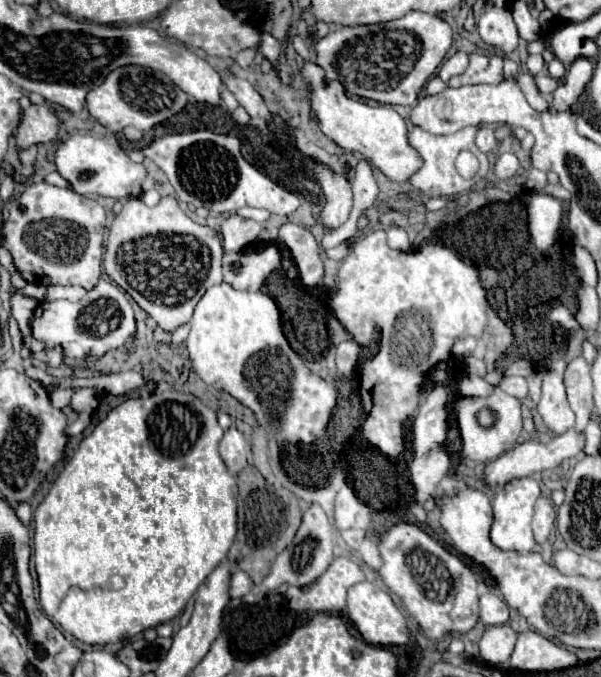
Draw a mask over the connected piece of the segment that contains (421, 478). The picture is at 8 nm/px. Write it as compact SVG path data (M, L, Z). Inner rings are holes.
M443 446L433 448L421 458L415 458L409 466L409 472L411 472L411 482L415 486L417 498L435 496L437 482L441 482L441 478L447 476L449 468L451 468L451 460Z

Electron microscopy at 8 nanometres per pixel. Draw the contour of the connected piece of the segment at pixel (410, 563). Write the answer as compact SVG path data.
M395 524L381 536L379 550L383 556L379 570L381 582L401 598L427 638L437 640L449 632L465 634L475 628L479 620L479 594L473 572L435 538L423 532L421 526Z

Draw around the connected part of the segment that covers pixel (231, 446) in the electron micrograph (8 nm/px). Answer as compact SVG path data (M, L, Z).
M231 426L225 432L221 446L219 446L221 458L227 464L231 474L239 474L247 466L247 448L249 448L249 444L247 444L245 436L235 426Z

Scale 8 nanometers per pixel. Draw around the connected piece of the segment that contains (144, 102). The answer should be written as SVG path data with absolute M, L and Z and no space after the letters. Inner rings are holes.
M123 66L113 70L101 86L93 88L87 94L89 114L99 124L103 124L113 132L119 132L125 126L135 126L137 130L147 132L153 126L181 112L185 104L187 104L187 94L179 86L175 86L169 76L143 66Z

